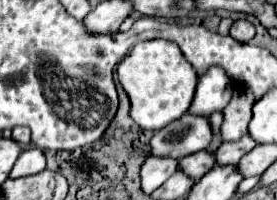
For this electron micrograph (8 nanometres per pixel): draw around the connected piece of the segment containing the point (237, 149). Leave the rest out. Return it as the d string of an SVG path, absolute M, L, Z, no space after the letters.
M249 135L237 143L221 143L221 147L215 151L215 163L217 165L235 165L247 151L251 151L257 143Z

